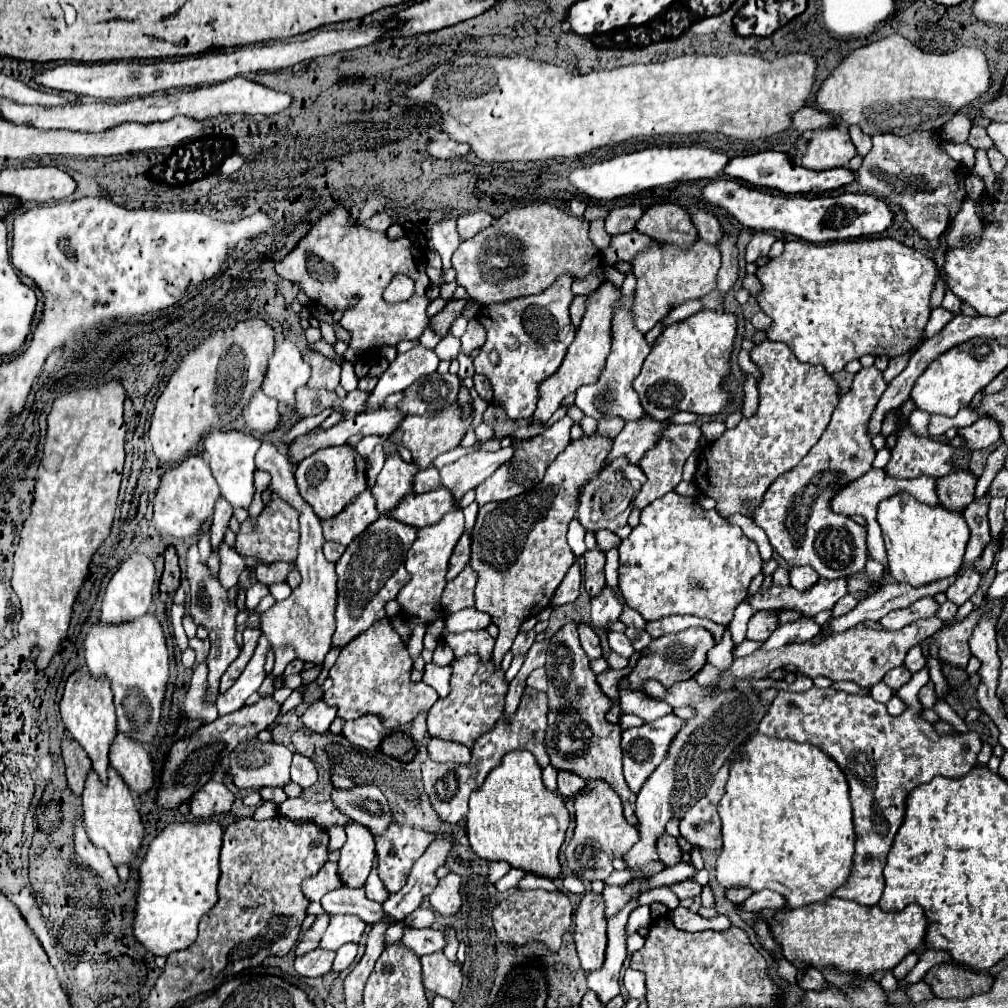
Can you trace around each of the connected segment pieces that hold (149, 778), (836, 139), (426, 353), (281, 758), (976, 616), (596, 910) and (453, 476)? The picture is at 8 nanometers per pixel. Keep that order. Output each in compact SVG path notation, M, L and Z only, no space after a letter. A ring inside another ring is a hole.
M118 732L110 748L110 762L136 798L150 792L154 784L154 766L142 744Z
M830 126L814 132L808 142L808 150L802 158L802 166L808 170L824 170L824 168L840 168L846 166L856 156L856 148L848 136L848 132ZM846 160L846 162L838 162ZM828 162L828 166L826 166Z
M422 344L408 350L406 354L398 354L396 360L388 366L388 370L380 376L380 380L378 380L374 392L370 394L370 398L366 400L366 406L362 412L382 408L386 396L406 390L410 384L414 384L414 380L418 380L422 376L434 374L438 364L440 364L440 358L434 354L434 350L428 350Z
M254 738L234 748L228 770L236 786L258 790L264 786L284 788L290 782L290 766L292 752L286 746Z
M982 604L978 610L970 612L964 620L958 620L956 624L944 626L940 632L928 638L930 644L936 644L940 650L940 658L964 668L970 658L970 632L974 632L974 624L982 618L982 612L986 610L986 604Z
M588 892L582 898L580 908L574 912L574 924L574 942L582 968L586 972L602 968L602 960L606 960L606 920L600 894Z
M512 444L508 448L500 448L498 452L478 450L478 452L466 454L460 460L440 470L442 484L448 490L452 490L454 498L460 500L470 488L476 488L478 484L482 484L482 480L486 480L500 464L510 460L510 456L514 456L514 450L516 446Z

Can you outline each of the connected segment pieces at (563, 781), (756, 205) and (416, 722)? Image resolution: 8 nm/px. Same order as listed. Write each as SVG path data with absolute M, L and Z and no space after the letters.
M558 772L558 792L562 796L574 796L584 788L584 780L580 776L574 776L574 772Z
M712 180L702 188L702 196L708 204L724 208L742 226L750 230L778 230L784 234L794 234L806 242L822 244L834 240L854 240L860 236L870 236L884 232L892 224L892 210L884 200L868 194L840 194L840 196L820 196L820 198L798 198L798 196L772 196L764 190L742 186L734 180Z
M422 712L422 714L418 714L414 720L412 720L412 726L414 726L414 740L416 742L422 742L422 738L424 738L424 734L426 734L426 714Z

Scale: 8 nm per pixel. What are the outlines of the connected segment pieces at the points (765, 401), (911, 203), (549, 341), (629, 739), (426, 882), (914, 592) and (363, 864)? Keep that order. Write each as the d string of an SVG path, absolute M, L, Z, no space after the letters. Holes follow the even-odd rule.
M766 340L758 344L750 355L752 360L762 368L762 376L764 376L762 382L758 384L760 408L752 418L748 420L742 418L742 422L736 428L726 430L716 442L704 446L704 452L698 458L698 470L694 480L704 496L710 496L716 500L716 512L722 516L730 516L736 512L750 516L750 512L742 508L742 502L750 500L754 506L758 506L758 502L762 500L766 488L774 482L774 478L792 470L810 452L810 448L826 430L832 418L832 412L838 404L838 384L832 380L832 376L820 364L814 366L814 364L802 364L800 360L796 360L796 356L790 352L786 344Z
M922 130L922 132L912 132L908 136L894 136L894 134L880 134L872 138L872 150L864 156L864 162L858 170L858 184L864 192L874 194L878 198L884 196L884 200L892 208L900 208L906 214L906 220L914 226L914 230L920 232L922 238L926 238L932 244L938 244L940 236L948 230L952 218L960 212L962 202L966 198L964 192L964 180L968 172L964 166L956 160L952 160L942 148L940 142L934 140L932 132Z
M560 276L548 290L538 296L518 298L502 304L486 304L476 316L486 326L488 338L482 346L482 354L474 358L474 368L478 374L484 374L492 382L494 402L504 408L510 420L522 420L534 414L538 382L558 370L568 346L576 336L576 328L572 326L568 312L574 298L570 286L572 278ZM490 350L498 352L498 364L488 360Z
M666 714L652 724L644 724L640 728L628 728L622 732L622 752L624 752L624 778L632 792L640 792L642 784L650 778L654 768L666 758L666 748L670 748L670 740L674 740L676 732L682 730L686 720L678 718L676 714Z
M440 838L432 842L424 854L414 862L406 884L400 892L390 894L390 898L382 904L384 912L394 920L404 920L410 912L414 912L424 896L429 896L436 886L438 878L434 876L436 868L444 864L450 852L450 838Z
M956 576L946 578L946 580L938 580L934 584L926 584L926 586L920 586L920 588L888 580L886 584L882 584L882 588L878 592L872 592L868 598L860 600L854 610L850 610L848 614L844 614L840 618L834 618L830 622L830 626L820 632L820 638L840 634L840 632L844 632L844 630L848 630L856 624L864 624L868 620L878 622L888 612L898 610L898 608L906 608L908 604L916 602L922 596L934 596L938 592L944 592L954 582L954 578Z
M350 820L346 826L346 844L340 850L338 874L348 888L364 886L374 858L374 836L370 828Z

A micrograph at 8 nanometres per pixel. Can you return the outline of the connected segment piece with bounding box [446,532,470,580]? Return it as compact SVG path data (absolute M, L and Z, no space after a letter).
M464 532L464 536L458 540L454 554L450 558L450 568L448 568L446 578L448 580L456 578L464 570L464 566L468 566L468 562L470 562L470 534Z

